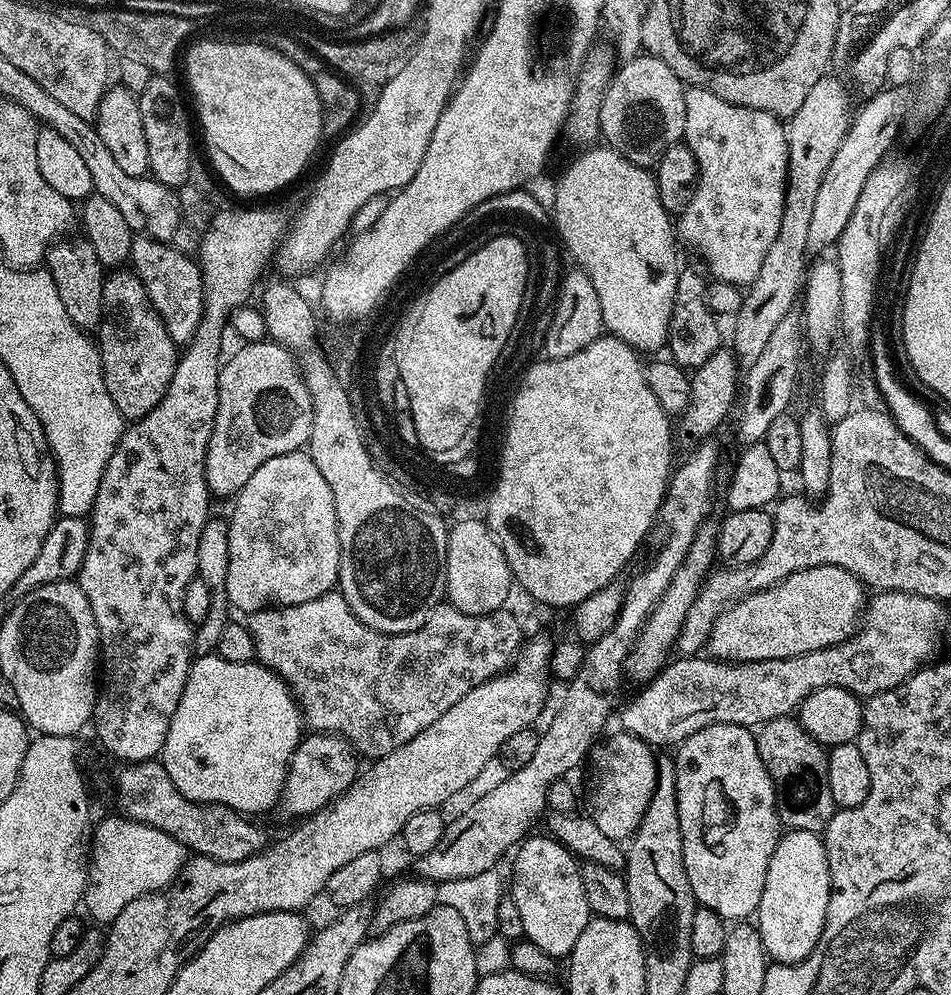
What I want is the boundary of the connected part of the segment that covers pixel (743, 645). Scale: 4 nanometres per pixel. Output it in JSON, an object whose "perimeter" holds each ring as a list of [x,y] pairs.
{"perimeter":[[[823,564],[798,570],[780,584],[729,604],[708,635],[706,652],[721,662],[781,660],[843,644],[856,632],[866,608],[866,585],[850,570]]]}

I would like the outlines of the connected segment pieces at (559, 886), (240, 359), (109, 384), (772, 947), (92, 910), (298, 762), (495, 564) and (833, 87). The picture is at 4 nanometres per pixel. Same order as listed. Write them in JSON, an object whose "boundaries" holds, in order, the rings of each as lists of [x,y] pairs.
{"boundaries":[[[[529,835],[515,849],[510,895],[516,900],[518,914],[522,914],[526,939],[553,958],[567,958],[590,919],[586,890],[582,886],[582,868],[577,857],[564,845],[553,840],[551,835],[543,835]]],[[[268,338],[245,343],[242,347],[244,348],[238,349],[229,360],[225,359],[223,361],[218,378],[218,414],[214,418],[214,430],[210,434],[210,446],[206,450],[206,482],[208,483],[209,493],[213,497],[235,497],[236,493],[242,490],[242,486],[246,486],[246,482],[250,482],[250,474],[254,474],[254,470],[258,470],[258,466],[262,466],[262,462],[266,462],[270,458],[278,458],[278,454],[303,449],[312,433],[312,399],[308,393],[308,388],[304,385],[304,377],[298,367],[297,357],[289,352],[283,344],[277,344]]],[[[112,270],[105,275],[102,310],[104,319],[98,329],[98,347],[106,390],[110,390],[110,398],[125,421],[141,420],[162,402],[170,378],[174,378],[178,345],[170,338],[164,320],[154,310],[146,286],[135,271]]],[[[785,831],[770,858],[766,886],[754,913],[764,949],[775,963],[797,964],[812,953],[824,929],[831,889],[823,839],[815,832]]],[[[123,814],[108,816],[97,823],[92,830],[92,847],[90,849],[90,863],[88,865],[88,887],[84,889],[82,908],[85,908],[100,926],[111,925],[112,921],[134,902],[134,898],[142,898],[151,892],[162,892],[175,881],[184,869],[186,863],[186,849],[170,834],[158,830],[154,826],[146,826],[137,820],[129,820]]],[[[312,732],[305,735],[288,765],[288,777],[284,779],[279,807],[284,807],[292,816],[300,816],[296,818],[307,818],[318,809],[326,807],[356,781],[356,760],[358,761],[356,749],[343,736],[330,732]]],[[[485,521],[456,522],[449,527],[446,542],[447,603],[466,614],[490,614],[501,611],[513,582],[512,571],[502,554],[502,546]]],[[[825,74],[814,84],[802,106],[789,119],[786,128],[788,184],[784,195],[782,223],[777,238],[770,244],[762,260],[757,277],[752,284],[747,285],[740,313],[734,317],[733,324],[736,325],[732,328],[730,348],[745,365],[755,362],[758,354],[762,354],[774,326],[778,326],[784,315],[797,307],[806,275],[806,237],[810,230],[811,211],[814,210],[822,175],[829,168],[851,123],[852,105],[843,87],[845,85],[839,77]]]]}

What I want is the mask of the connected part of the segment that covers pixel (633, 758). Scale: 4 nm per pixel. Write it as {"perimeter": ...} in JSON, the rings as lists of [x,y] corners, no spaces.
{"perimeter":[[[616,730],[612,737],[601,739],[590,753],[592,764],[592,809],[590,815],[606,838],[624,842],[636,833],[636,827],[650,806],[650,794],[656,785],[657,753],[637,736]]]}

